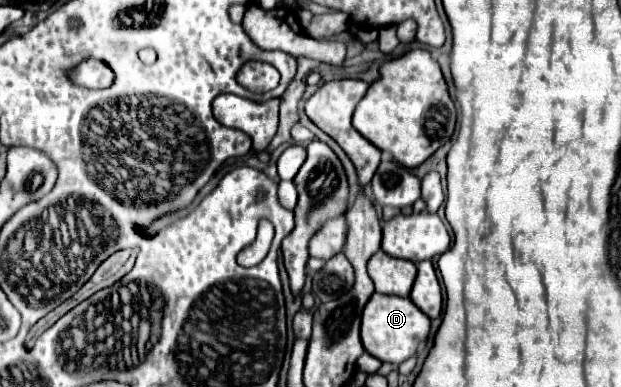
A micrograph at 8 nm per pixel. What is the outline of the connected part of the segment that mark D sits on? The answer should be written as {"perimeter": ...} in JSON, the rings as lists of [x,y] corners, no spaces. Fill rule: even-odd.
{"perimeter":[[[374,292],[368,300],[362,314],[362,344],[368,354],[382,362],[400,364],[412,358],[418,350],[418,344],[424,342],[430,334],[430,318],[418,310],[418,306],[410,298],[400,296],[384,296]]]}

